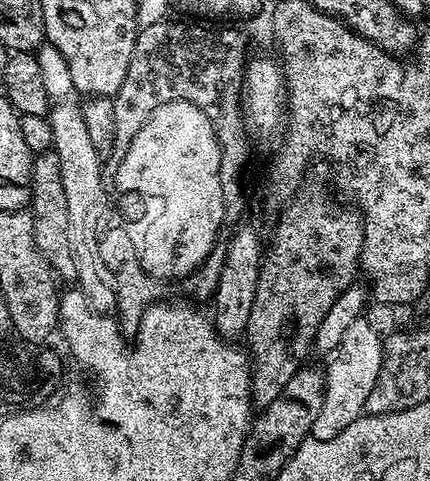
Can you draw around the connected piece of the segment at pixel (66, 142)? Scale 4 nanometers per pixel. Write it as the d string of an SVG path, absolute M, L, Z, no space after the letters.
M45 43L37 48L36 56L45 78L46 93L50 97L48 118L51 121L53 150L58 153L61 166L62 189L65 190L68 240L76 261L76 283L86 296L93 311L111 312L117 301L114 273L102 258L103 244L98 233L108 207L108 193L104 182L103 158L88 136L82 116L82 97L70 79L69 67L55 46Z

